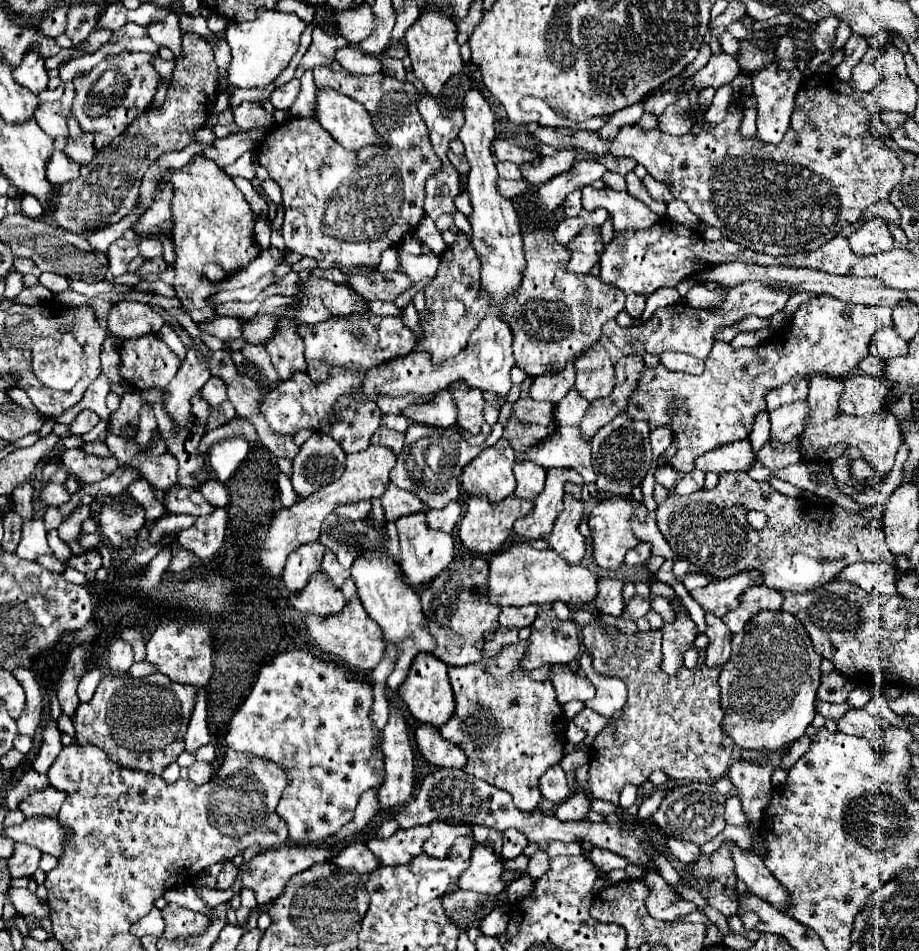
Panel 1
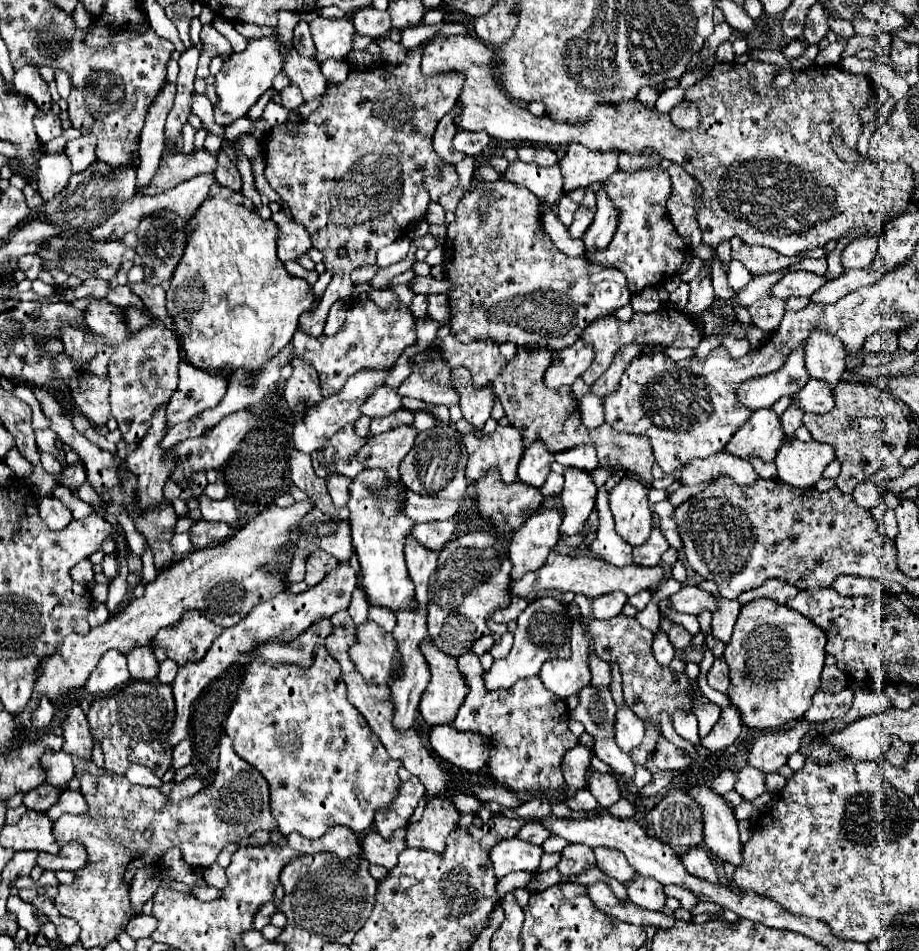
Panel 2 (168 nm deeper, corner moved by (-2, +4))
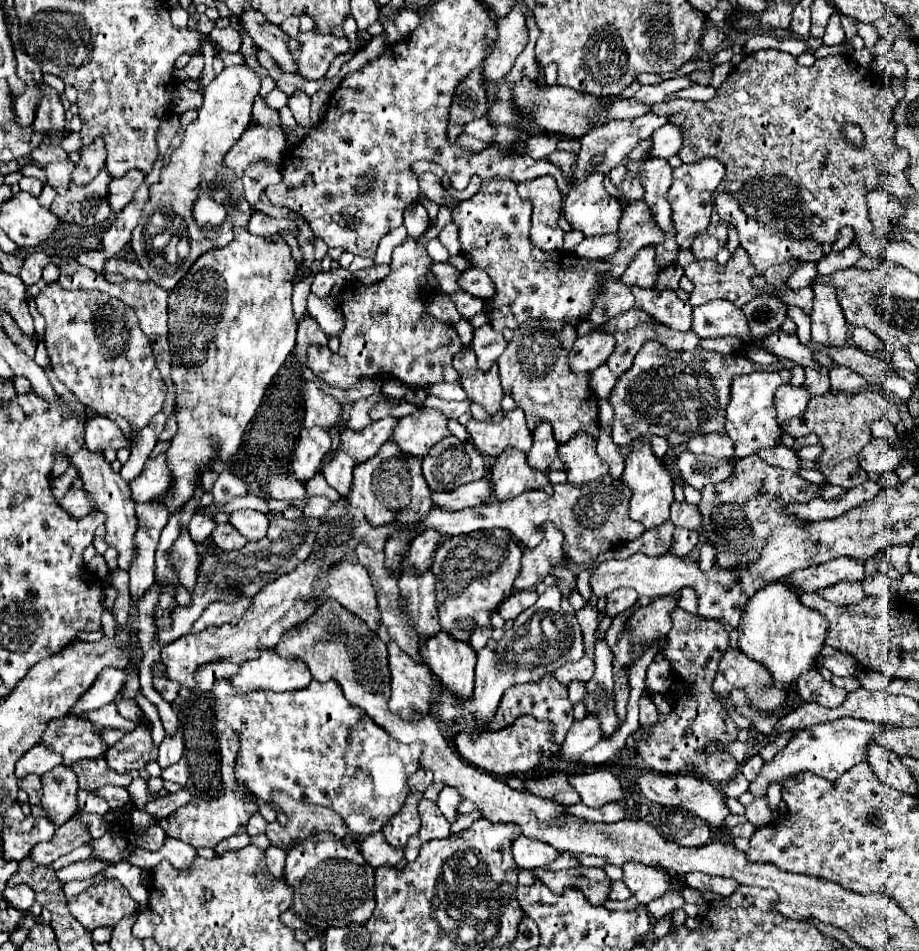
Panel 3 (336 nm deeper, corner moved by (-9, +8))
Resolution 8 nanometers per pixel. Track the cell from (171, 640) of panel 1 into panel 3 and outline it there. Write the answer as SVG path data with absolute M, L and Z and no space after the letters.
M248 598L236 602L236 604L222 604L222 602L214 602L210 604L202 616L194 622L192 630L206 630L208 626L222 626L222 624L230 624L236 626L244 614L244 610L248 608Z

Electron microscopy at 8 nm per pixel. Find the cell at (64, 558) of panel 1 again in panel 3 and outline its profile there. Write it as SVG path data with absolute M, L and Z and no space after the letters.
M70 488L62 500L58 500L58 506L62 510L66 510L72 518L82 518L86 514L90 514L94 510L94 506L90 506L86 494L82 494L82 490L76 490L76 488Z

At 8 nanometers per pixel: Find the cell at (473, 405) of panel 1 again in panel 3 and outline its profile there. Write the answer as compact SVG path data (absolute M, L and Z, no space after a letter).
M464 346L454 356L454 368L460 374L460 386L464 388L468 398L480 404L490 416L494 416L500 410L500 402L504 398L498 368L492 366L490 372L482 374L476 366L476 354L470 346Z

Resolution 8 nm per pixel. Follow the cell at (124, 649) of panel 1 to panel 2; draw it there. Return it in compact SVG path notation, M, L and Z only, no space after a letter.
M109 650L97 664L97 668L91 672L85 694L89 696L107 696L113 690L123 688L129 682L129 670L127 670L127 658L119 654L117 650Z

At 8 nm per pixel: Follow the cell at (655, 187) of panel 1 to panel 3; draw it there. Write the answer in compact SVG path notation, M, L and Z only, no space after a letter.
M704 158L696 164L682 164L680 168L674 168L674 180L668 190L668 202L672 206L672 222L678 230L678 244L682 248L690 248L694 238L702 234L710 224L712 214L712 192L724 178L724 166L716 158Z

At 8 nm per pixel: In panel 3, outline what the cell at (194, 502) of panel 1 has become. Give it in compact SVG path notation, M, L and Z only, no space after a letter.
M236 510L230 514L230 524L240 530L240 534L248 540L256 540L266 536L268 516L258 510Z

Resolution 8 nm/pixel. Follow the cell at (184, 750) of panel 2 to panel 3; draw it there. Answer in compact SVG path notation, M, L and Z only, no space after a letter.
M182 758L180 762L176 762L176 764L168 766L166 770L162 770L162 778L186 786L186 780L188 780L188 764L186 764L186 760Z

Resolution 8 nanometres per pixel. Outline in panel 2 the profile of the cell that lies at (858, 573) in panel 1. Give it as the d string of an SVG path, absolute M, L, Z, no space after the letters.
M839 576L831 588L839 596L869 596L879 592L879 582L871 578L859 578L859 576Z

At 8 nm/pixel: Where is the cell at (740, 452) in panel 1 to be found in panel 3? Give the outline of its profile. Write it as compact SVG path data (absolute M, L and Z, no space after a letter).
M790 384L780 386L776 390L776 396L774 396L774 408L776 408L778 424L782 426L784 422L800 416L802 410L806 410L808 400L810 400L810 396L806 394L804 386L800 386L800 388L794 388Z

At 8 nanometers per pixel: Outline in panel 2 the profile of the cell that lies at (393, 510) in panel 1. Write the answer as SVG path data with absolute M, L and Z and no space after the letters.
M407 490L405 498L405 514L413 522L431 522L431 520L447 520L459 512L459 502L421 496L417 492Z

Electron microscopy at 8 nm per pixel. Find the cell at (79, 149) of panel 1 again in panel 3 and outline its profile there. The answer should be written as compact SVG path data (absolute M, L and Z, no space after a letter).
M96 138L92 144L80 150L80 160L72 174L72 182L77 186L89 184L98 174L98 170L104 166L104 162L106 162L106 144L102 138Z

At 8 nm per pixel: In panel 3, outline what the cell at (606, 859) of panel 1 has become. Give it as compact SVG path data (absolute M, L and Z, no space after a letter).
M630 860L630 862L622 864L622 872L624 872L622 882L632 890L632 894L642 904L652 902L670 890L672 878L664 870L656 870L656 868Z

